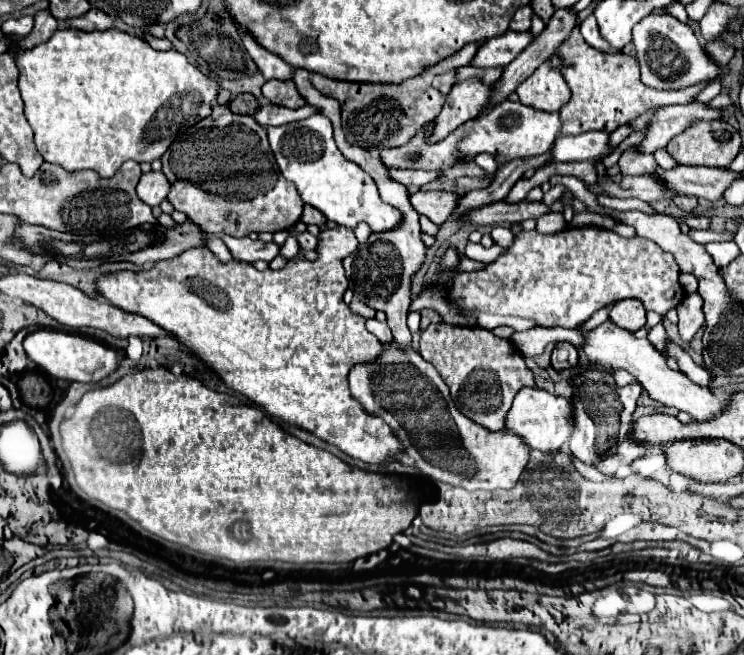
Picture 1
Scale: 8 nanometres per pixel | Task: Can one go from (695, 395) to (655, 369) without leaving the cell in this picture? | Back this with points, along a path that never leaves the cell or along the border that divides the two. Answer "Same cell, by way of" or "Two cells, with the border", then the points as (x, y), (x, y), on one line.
Same cell, by way of (675, 387)

